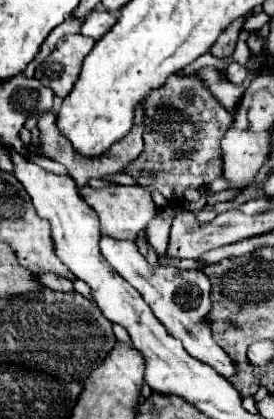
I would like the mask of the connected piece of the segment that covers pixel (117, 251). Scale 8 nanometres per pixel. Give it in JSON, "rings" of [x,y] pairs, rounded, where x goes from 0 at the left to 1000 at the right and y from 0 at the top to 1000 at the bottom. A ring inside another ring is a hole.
{"rings":[[[365,568],[365,601],[401,625],[401,635],[474,673],[526,711],[526,721],[562,740],[562,754],[606,778],[613,797],[650,807],[679,840],[730,864],[774,874],[796,893],[839,902],[861,888],[861,869],[818,845],[818,835],[781,816],[766,778],[752,773],[752,749],[766,745],[766,668],[752,668],[737,644],[650,644],[628,635],[547,635],[533,616],[504,601],[489,578],[438,578],[416,568]]]}

